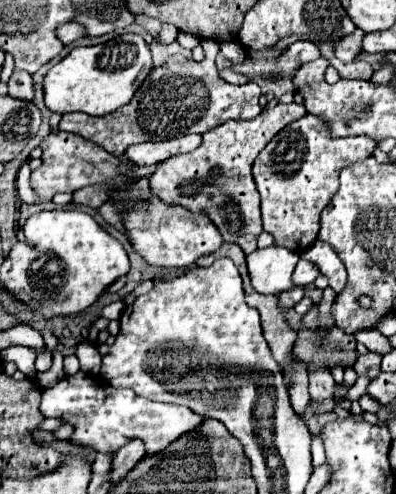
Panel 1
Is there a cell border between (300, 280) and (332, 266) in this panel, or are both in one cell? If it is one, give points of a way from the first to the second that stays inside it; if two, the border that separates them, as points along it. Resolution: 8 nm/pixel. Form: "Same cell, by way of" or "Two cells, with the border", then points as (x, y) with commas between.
Two cells, with the border (300, 258), (307, 259), (309, 260), (309, 262), (313, 262), (313, 264), (316, 264), (317, 268), (319, 268), (320, 270), (320, 274)

